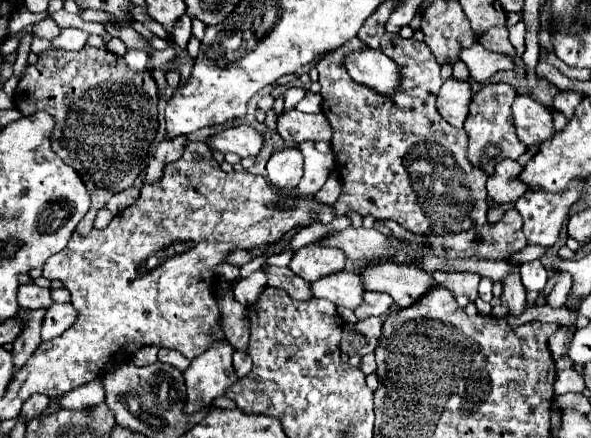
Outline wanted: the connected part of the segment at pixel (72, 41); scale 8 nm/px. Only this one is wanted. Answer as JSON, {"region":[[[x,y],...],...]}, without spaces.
{"region":[[[64,28],[61,34],[53,39],[51,43],[54,48],[70,51],[79,51],[85,44],[89,33],[77,28]]]}

